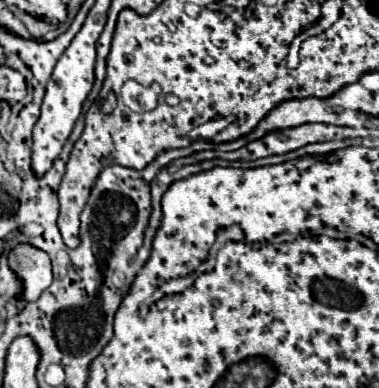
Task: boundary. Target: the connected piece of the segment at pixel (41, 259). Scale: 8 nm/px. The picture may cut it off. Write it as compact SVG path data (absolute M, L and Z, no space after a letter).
M18 244L8 254L8 266L22 282L20 300L34 302L53 281L52 265L44 251L30 246Z

